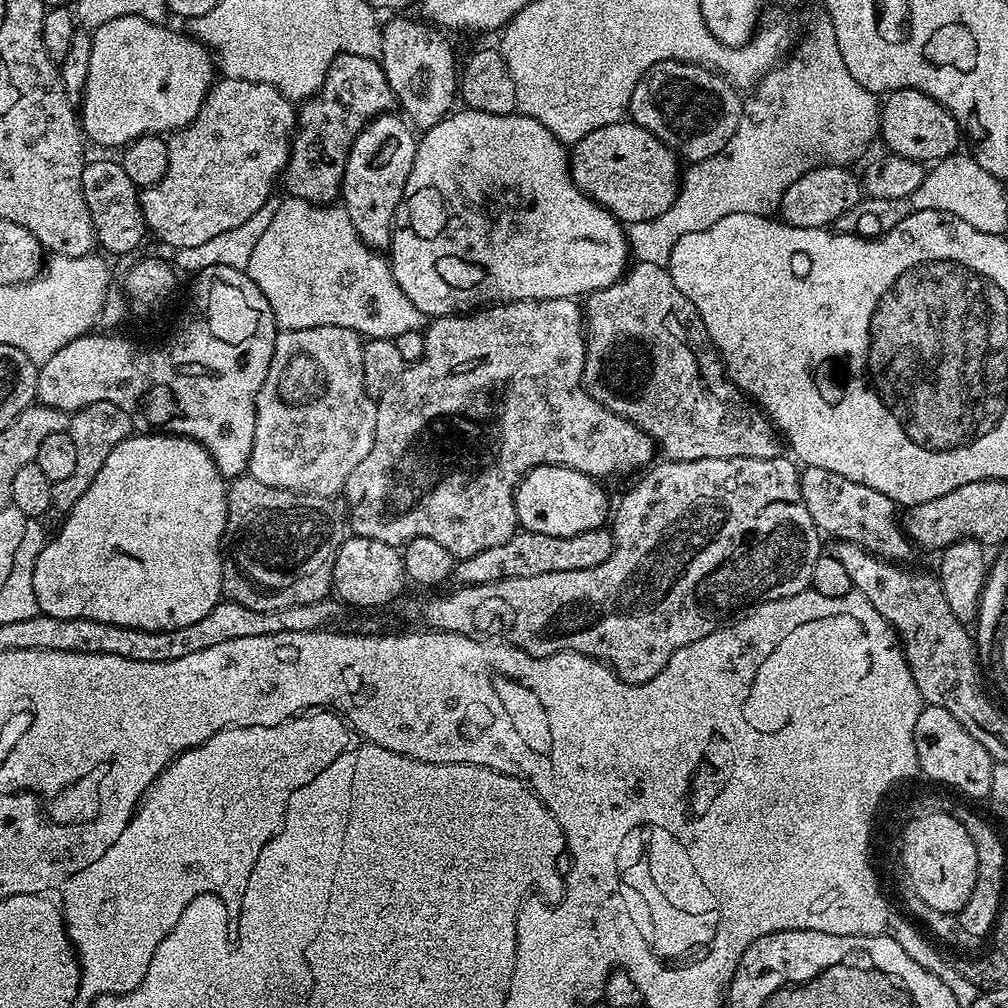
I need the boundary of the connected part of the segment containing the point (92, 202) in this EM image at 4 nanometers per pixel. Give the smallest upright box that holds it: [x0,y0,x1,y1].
[82,159,146,256]

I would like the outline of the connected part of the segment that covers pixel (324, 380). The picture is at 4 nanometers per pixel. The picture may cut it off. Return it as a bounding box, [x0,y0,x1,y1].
[247,326,376,498]

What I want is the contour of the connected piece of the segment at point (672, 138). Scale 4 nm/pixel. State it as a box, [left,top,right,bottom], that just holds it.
[627,60,743,162]

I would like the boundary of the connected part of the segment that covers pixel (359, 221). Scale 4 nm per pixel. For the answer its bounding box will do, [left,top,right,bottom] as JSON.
[340,114,417,250]

